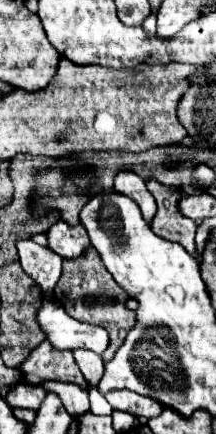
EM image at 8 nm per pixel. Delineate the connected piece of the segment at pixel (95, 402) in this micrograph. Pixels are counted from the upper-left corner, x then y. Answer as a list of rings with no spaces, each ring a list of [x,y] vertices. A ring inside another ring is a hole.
[[[98,386],[91,387],[91,395],[89,395],[90,411],[95,415],[111,415],[113,408],[104,396],[99,393]]]

